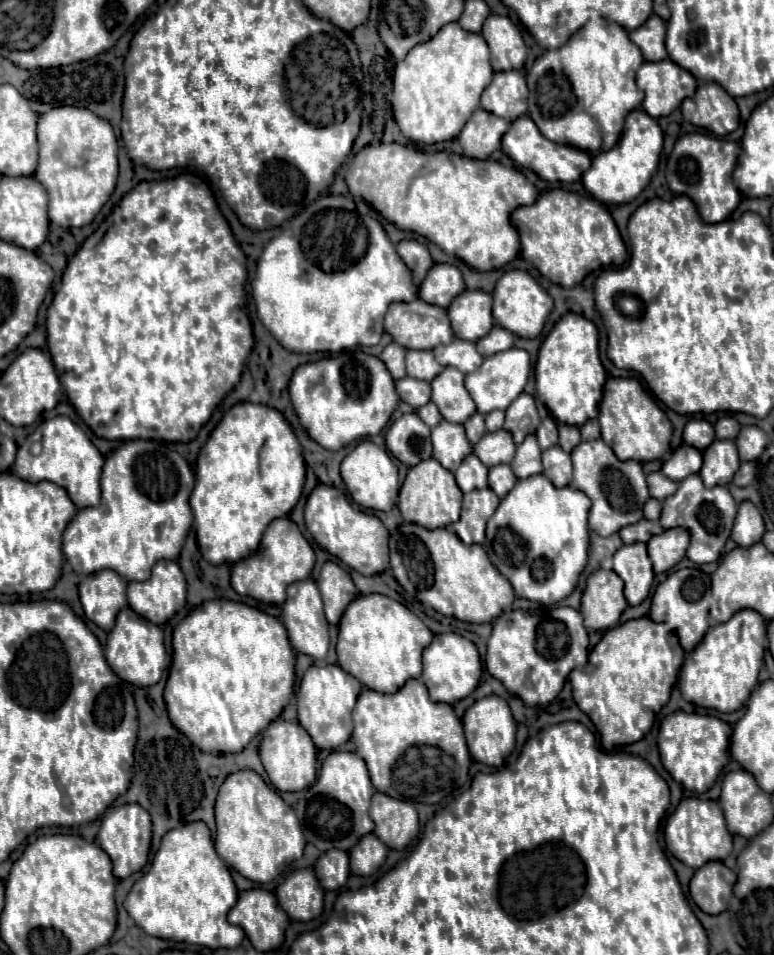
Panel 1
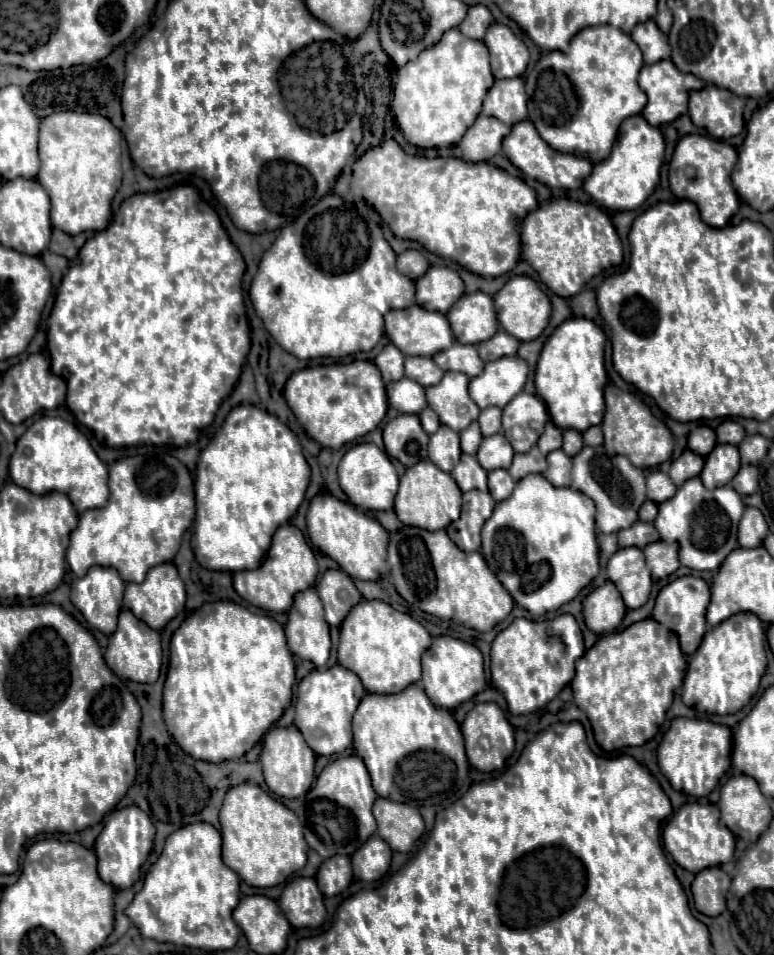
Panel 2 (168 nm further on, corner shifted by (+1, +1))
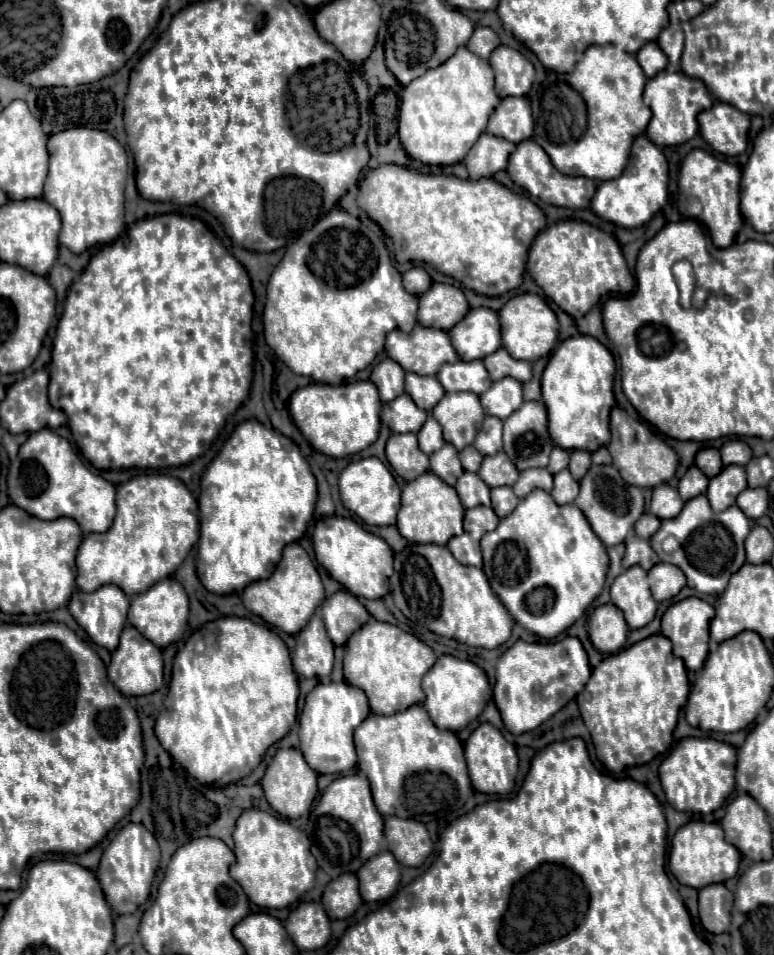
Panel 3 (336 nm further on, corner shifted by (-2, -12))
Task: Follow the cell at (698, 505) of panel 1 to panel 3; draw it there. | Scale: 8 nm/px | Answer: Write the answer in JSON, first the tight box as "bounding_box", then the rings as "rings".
{"bounding_box":[650,495,750,595],"rings":[[[698,495],[684,503],[682,513],[676,519],[664,519],[660,531],[652,535],[650,543],[660,561],[680,567],[688,579],[688,587],[698,593],[714,595],[722,593],[728,585],[730,575],[734,575],[746,561],[744,539],[750,531],[750,519],[736,507],[728,507],[722,513],[714,513],[708,499]]]}

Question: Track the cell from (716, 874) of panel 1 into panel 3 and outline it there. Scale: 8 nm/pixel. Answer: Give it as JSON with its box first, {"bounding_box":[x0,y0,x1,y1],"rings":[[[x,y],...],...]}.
{"bounding_box":[698,885,732,933],"rings":[[[708,885],[698,893],[700,921],[708,933],[724,933],[730,927],[732,893],[722,885]]]}

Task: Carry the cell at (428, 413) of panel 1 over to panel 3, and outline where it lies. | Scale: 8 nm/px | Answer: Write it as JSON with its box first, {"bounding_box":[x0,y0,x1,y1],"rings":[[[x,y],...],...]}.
{"bounding_box":[418,417,444,455],"rings":[[[428,417],[424,427],[418,431],[418,443],[426,455],[432,455],[432,451],[438,451],[444,445],[442,427],[440,423],[436,423],[434,417]]]}

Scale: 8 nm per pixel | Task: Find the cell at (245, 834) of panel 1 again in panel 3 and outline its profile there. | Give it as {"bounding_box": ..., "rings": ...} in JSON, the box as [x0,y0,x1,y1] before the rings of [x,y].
{"bounding_box":[230,809,318,909],"rings":[[[248,809],[240,815],[234,829],[234,855],[236,863],[230,867],[230,875],[258,907],[284,909],[314,887],[318,865],[310,853],[306,833],[266,811]]]}

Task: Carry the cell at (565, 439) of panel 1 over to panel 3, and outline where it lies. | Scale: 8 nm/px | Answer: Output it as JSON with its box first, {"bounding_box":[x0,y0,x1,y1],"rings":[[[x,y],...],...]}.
{"bounding_box":[568,451,592,481],"rings":[[[572,451],[570,453],[570,465],[568,465],[568,469],[572,471],[572,475],[574,475],[576,481],[580,481],[586,475],[586,471],[588,471],[590,465],[592,463],[590,463],[590,453],[588,451]]]}

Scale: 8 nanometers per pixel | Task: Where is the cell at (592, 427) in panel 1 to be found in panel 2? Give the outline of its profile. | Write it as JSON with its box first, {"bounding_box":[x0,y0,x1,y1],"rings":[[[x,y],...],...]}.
{"bounding_box":[583,426,603,446],"rings":[[[591,426],[589,430],[583,432],[583,438],[585,438],[585,444],[587,444],[587,446],[601,446],[601,444],[603,444],[601,426]]]}

